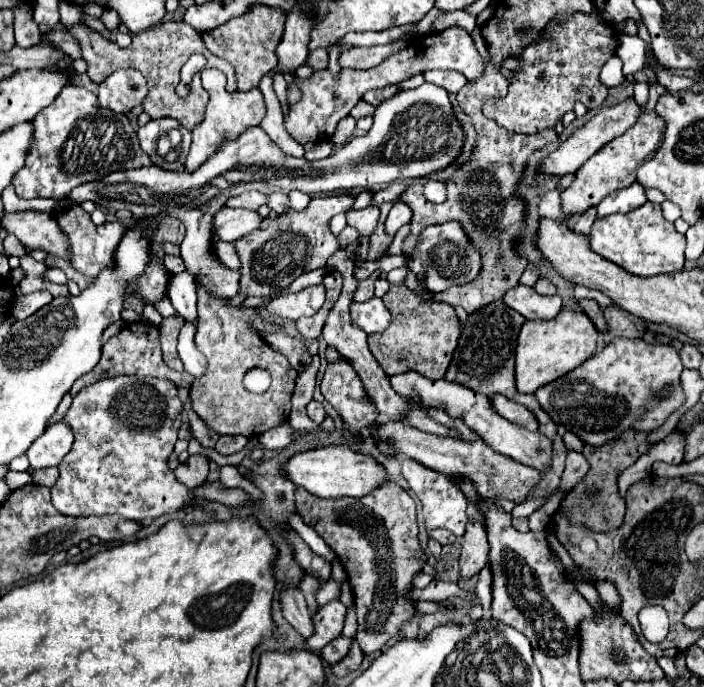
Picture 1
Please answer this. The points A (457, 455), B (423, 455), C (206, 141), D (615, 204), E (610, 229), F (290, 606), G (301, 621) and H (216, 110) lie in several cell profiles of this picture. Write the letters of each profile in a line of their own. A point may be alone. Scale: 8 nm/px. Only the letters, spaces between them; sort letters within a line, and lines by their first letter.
A B
C H
D
E
F G

